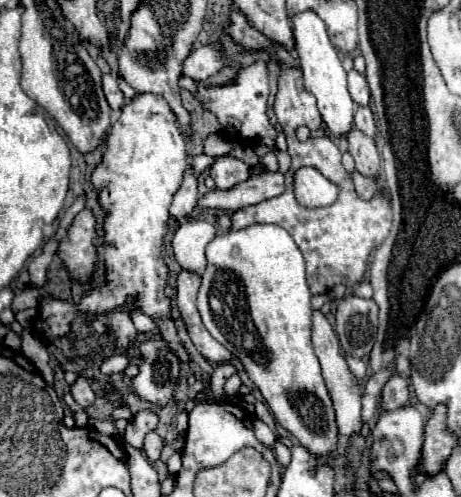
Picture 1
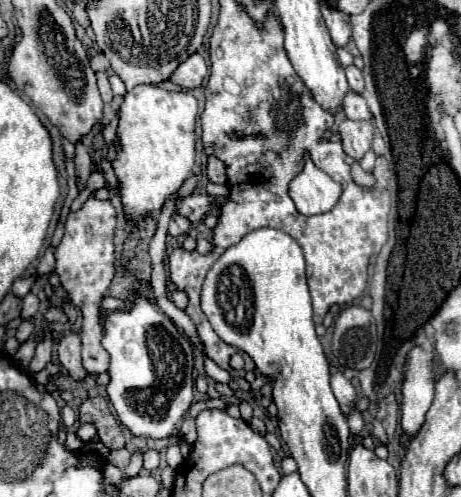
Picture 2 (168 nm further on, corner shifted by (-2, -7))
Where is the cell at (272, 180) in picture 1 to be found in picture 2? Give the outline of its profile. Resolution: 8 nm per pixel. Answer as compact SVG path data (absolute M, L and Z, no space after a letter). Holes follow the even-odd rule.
M189 194L189 196L179 198L177 210L189 222L199 222L209 212L211 204L221 204L221 202L225 202L225 200L223 198L211 198L207 194Z

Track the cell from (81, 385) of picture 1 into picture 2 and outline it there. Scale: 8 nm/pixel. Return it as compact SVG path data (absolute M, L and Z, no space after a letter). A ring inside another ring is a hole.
M71 332L59 340L57 354L61 364L69 370L69 374L77 380L85 378L85 372L81 372L81 334Z

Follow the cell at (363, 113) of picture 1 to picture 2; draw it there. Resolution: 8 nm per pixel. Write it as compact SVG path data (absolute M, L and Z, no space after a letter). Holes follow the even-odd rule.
M349 90L343 98L343 112L351 120L369 120L371 118L371 112L367 108L365 98L353 90Z

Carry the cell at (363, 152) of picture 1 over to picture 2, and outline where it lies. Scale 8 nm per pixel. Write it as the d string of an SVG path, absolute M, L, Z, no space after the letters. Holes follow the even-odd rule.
M343 120L339 124L339 134L345 152L359 162L363 154L371 148L375 128L371 120Z

